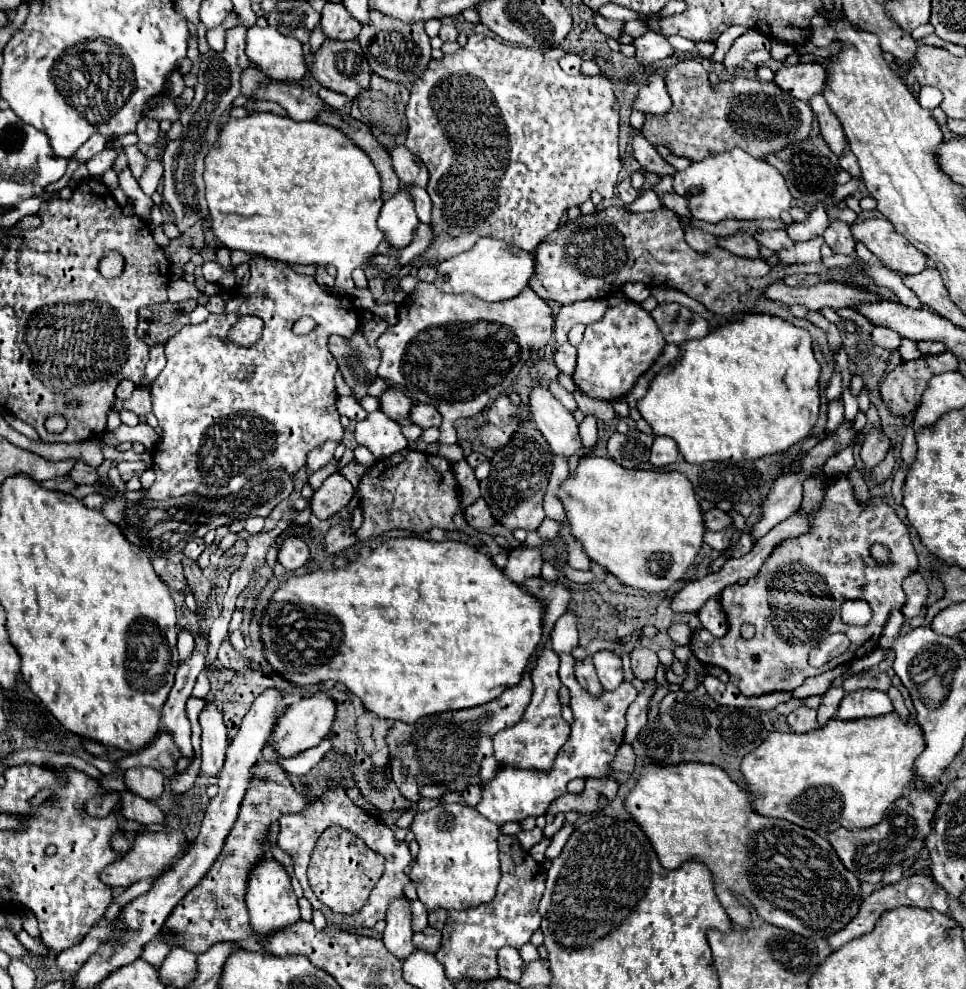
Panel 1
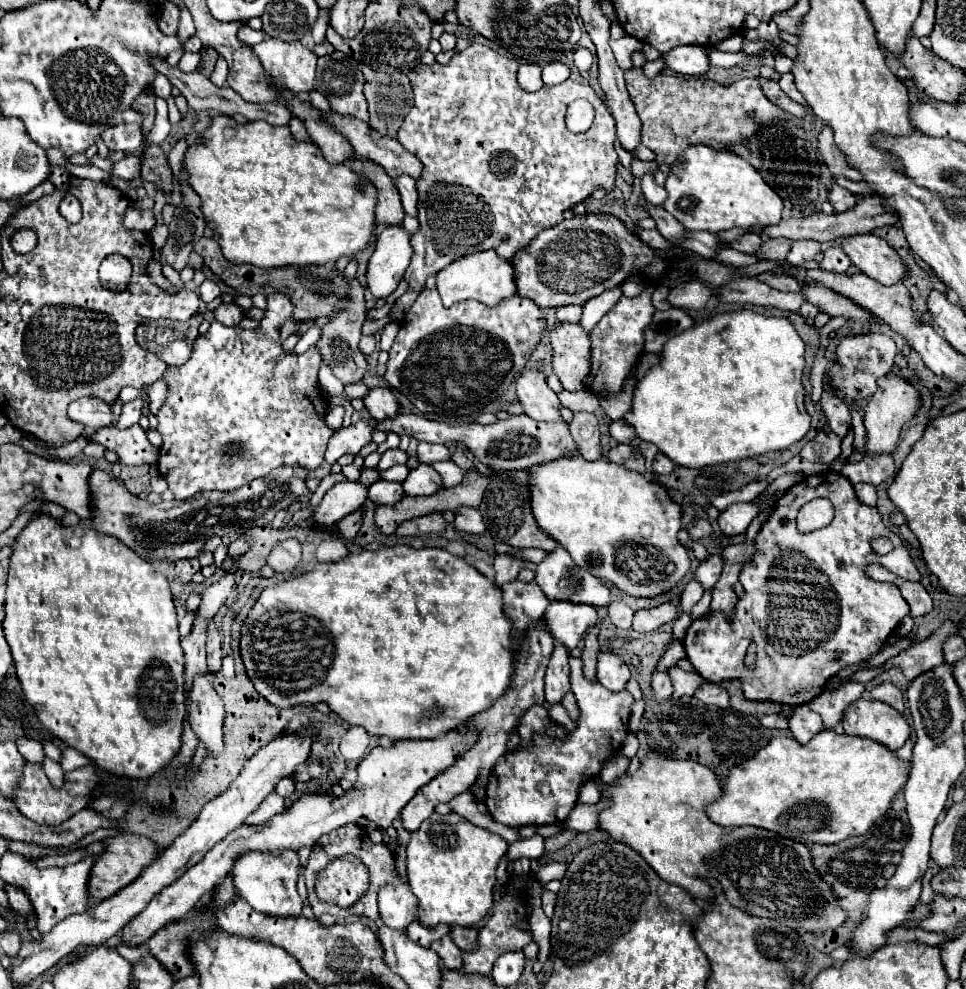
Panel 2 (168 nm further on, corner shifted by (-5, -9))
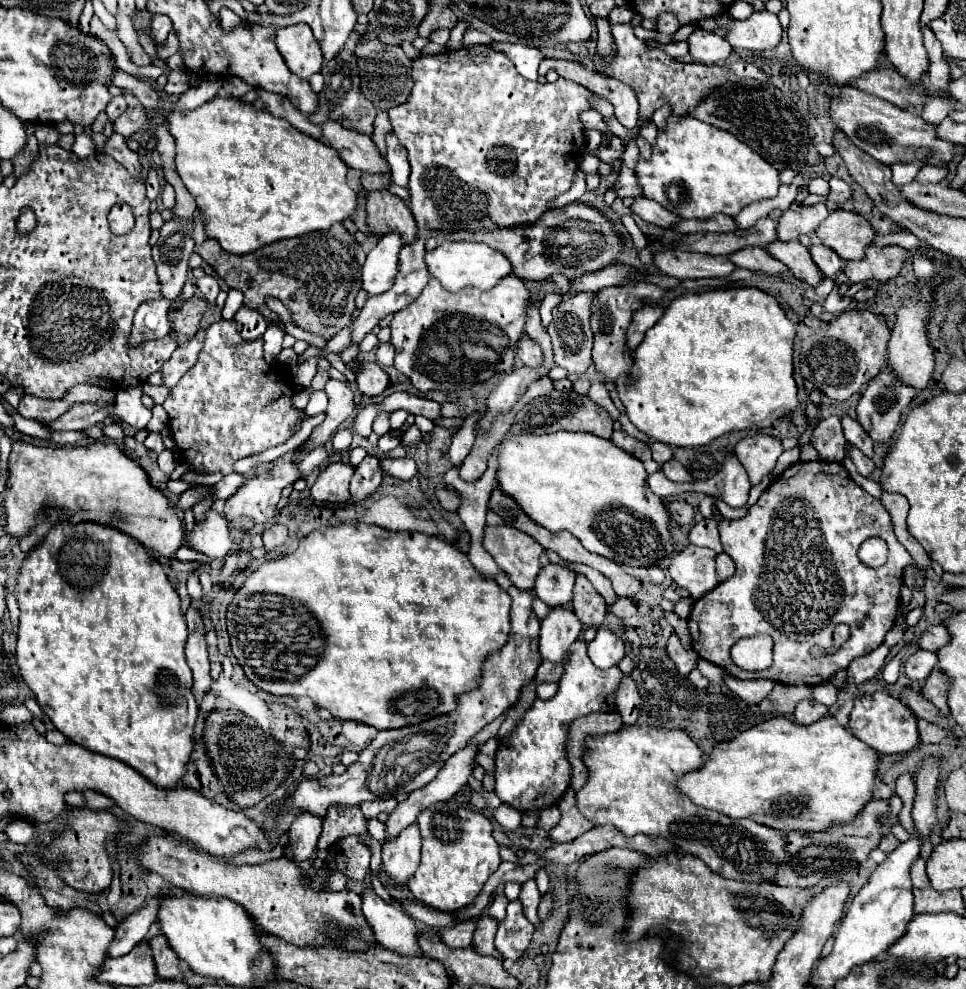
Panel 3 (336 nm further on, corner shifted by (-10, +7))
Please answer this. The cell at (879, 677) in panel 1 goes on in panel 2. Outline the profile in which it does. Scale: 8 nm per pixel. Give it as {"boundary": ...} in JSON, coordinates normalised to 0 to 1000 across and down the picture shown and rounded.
{"boundary":[[[914,690],[914,692],[908,692],[900,698],[898,702],[902,708],[912,708],[912,710],[918,710],[922,712],[927,718],[935,720],[937,718],[937,712],[935,712],[935,702],[933,698],[927,694],[927,692],[920,692],[920,690]]]}

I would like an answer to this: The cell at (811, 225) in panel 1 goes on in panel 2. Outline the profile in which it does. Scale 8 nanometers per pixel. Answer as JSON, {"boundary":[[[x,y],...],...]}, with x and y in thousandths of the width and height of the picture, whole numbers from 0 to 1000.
{"boundary":[[[800,241],[800,243],[790,245],[782,257],[790,263],[813,263],[819,247],[821,247],[821,243],[817,243],[817,241]]]}

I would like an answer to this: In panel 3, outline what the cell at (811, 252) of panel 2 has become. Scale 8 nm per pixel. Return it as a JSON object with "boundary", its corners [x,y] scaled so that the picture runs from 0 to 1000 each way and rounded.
{"boundary":[[[826,194],[824,206],[826,212],[814,212],[810,214],[807,222],[803,224],[803,235],[807,243],[826,241],[830,237],[841,237],[845,229],[857,218],[857,212],[853,206],[839,206],[832,210],[832,196]]]}

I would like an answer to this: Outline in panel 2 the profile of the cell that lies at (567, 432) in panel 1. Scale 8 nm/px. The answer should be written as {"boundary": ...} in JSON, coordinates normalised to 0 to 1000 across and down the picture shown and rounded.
{"boundary":[[[543,372],[541,378],[535,382],[535,400],[541,411],[541,417],[552,425],[583,425],[579,419],[581,406],[577,398],[566,390],[560,376]]]}

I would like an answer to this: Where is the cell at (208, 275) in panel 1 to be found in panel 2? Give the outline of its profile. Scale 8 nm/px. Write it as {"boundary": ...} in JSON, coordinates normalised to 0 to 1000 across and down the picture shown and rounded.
{"boundary":[[[212,283],[206,291],[206,299],[210,305],[218,305],[220,301],[225,301],[225,285],[220,283]]]}

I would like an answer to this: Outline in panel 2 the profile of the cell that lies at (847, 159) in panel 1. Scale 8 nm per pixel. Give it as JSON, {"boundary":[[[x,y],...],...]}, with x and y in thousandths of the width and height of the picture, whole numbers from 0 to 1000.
{"boundary":[[[862,186],[862,190],[858,192],[858,202],[860,202],[864,214],[875,214],[875,212],[881,212],[885,208],[887,198],[883,194],[879,194],[877,190]]]}

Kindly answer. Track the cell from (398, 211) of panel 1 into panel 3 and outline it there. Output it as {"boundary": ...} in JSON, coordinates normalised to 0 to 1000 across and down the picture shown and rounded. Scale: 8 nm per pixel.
{"boundary":[[[410,235],[395,239],[387,253],[383,253],[375,269],[375,293],[381,299],[398,297],[412,275],[412,255],[416,253],[416,243]]]}

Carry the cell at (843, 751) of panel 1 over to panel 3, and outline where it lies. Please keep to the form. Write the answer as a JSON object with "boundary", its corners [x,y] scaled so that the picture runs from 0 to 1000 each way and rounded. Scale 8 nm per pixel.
{"boundary":[[[812,724],[795,726],[789,732],[764,742],[760,748],[739,752],[729,777],[702,787],[702,799],[720,815],[741,819],[756,827],[778,827],[801,839],[847,841],[859,833],[882,829],[903,807],[909,762],[892,752],[878,736],[872,736],[865,726],[855,724],[839,734],[824,732]]]}

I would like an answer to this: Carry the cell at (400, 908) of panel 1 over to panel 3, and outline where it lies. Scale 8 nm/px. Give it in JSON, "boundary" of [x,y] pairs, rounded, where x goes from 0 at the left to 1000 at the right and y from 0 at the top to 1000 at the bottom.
{"boundary":[[[427,833],[414,841],[408,851],[398,851],[395,874],[406,892],[420,896],[435,870],[435,841],[433,833]]]}

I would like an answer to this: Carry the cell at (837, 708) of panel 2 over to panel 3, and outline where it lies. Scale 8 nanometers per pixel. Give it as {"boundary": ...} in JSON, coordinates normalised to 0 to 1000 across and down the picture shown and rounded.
{"boundary":[[[913,651],[905,659],[901,659],[896,663],[890,663],[888,667],[882,667],[882,671],[876,677],[878,679],[878,688],[876,690],[878,692],[892,692],[892,690],[905,686],[907,679],[913,675],[919,659],[921,659],[919,653]]]}

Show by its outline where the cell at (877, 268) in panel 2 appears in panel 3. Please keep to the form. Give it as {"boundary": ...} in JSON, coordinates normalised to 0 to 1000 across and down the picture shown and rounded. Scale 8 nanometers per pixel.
{"boundary":[[[865,210],[845,231],[853,249],[863,253],[872,263],[894,261],[894,253],[903,249],[905,231],[896,220],[886,214]]]}

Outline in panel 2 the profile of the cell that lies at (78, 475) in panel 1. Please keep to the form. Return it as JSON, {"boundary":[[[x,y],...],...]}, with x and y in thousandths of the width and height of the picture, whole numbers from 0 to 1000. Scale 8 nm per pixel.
{"boundary":[[[295,471],[278,477],[274,483],[266,483],[252,493],[245,493],[241,497],[208,497],[204,502],[198,502],[192,508],[167,508],[167,510],[156,510],[152,506],[144,506],[140,499],[136,499],[123,485],[117,481],[96,475],[92,481],[92,491],[94,491],[94,532],[100,534],[100,538],[115,540],[129,548],[136,556],[140,556],[146,564],[152,566],[175,566],[183,568],[187,564],[204,564],[212,552],[212,548],[218,542],[245,542],[245,538],[258,536],[262,532],[278,532],[281,526],[289,516],[299,514],[310,502],[318,499],[316,491],[316,475],[310,471]]]}

